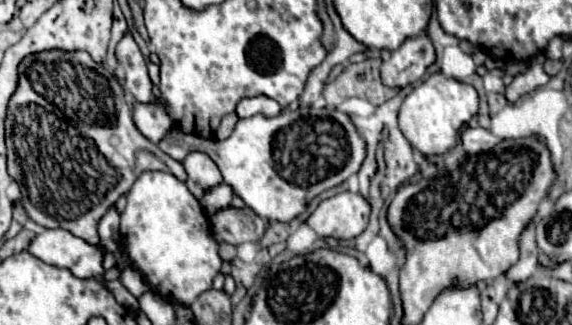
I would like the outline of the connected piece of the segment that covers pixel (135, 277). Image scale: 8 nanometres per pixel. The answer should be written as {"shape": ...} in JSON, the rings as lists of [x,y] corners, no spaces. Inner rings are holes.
{"shape":[[[133,266],[125,268],[125,272],[121,272],[119,280],[121,280],[121,284],[123,284],[133,296],[137,296],[137,298],[149,290],[149,284],[147,284],[147,280],[143,278],[143,274],[141,274],[137,268],[133,268]]]}

